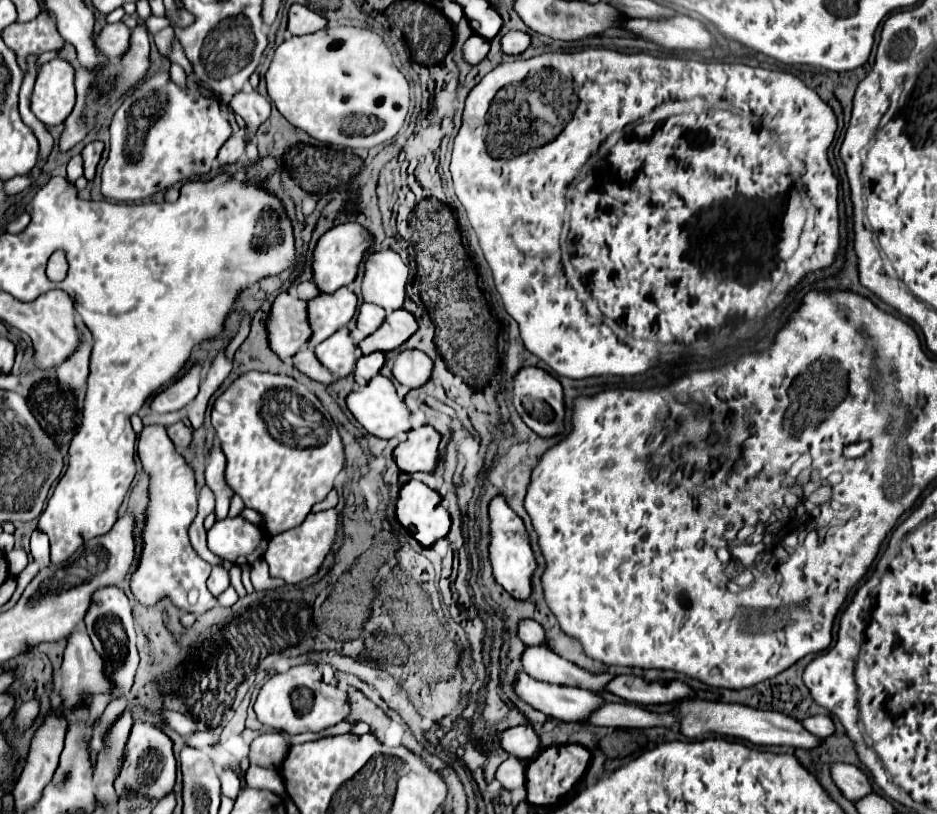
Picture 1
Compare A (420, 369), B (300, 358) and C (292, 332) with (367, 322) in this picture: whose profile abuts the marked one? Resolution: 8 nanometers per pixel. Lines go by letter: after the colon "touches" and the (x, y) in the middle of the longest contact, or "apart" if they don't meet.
A: apart
B: apart
C: apart

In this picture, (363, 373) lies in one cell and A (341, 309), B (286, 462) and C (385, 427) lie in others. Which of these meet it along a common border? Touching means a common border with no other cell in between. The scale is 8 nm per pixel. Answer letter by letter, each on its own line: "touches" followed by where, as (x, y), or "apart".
A: apart
B: apart
C: touches (367, 381)

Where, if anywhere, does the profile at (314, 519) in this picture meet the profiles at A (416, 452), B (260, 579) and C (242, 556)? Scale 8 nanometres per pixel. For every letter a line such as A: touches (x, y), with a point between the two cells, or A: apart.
A: apart
B: touches (271, 574)
C: touches (266, 547)

